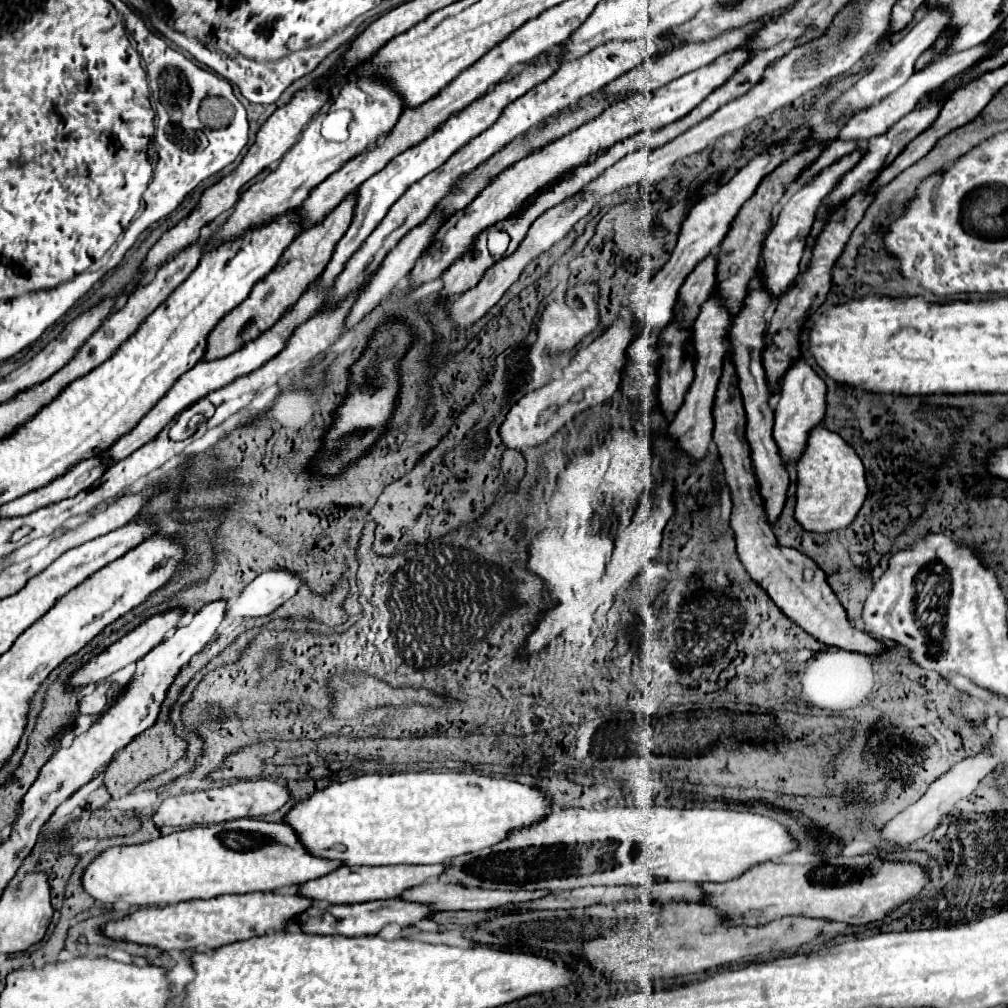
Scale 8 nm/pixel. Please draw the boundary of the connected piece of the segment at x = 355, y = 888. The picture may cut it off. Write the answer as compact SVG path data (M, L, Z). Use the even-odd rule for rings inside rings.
M446 864L436 866L390 866L390 868L340 868L332 872L330 876L322 876L318 880L312 880L308 884L300 886L300 892L314 902L326 902L326 904L358 904L358 902L370 902L370 900L386 900L386 898L398 898L404 890L410 890L414 886L424 884L430 878L440 878L446 872Z

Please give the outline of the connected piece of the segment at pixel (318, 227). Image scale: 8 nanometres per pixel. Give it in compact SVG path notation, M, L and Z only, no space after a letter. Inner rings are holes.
M356 192L348 194L338 204L338 208L334 208L322 222L314 224L314 228L306 228L306 232L302 232L288 246L288 250L282 254L282 260L274 266L274 270L266 278L256 282L250 296L238 308L234 308L234 312L224 316L216 324L216 328L210 332L204 360L218 360L218 358L224 358L224 356L236 352L240 346L258 338L268 328L272 328L280 320L280 316L292 304L296 304L296 300L302 296L302 292L322 274L322 268L326 268L326 264L330 262L334 244L338 244L338 240L346 234L346 228L350 228L350 220L354 218L356 198L358 198Z

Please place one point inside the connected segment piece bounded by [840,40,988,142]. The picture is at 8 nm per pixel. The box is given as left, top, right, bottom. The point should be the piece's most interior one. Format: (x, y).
(878, 118)

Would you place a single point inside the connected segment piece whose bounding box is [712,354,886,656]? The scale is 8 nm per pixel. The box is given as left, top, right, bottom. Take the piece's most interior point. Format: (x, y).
(798, 587)

